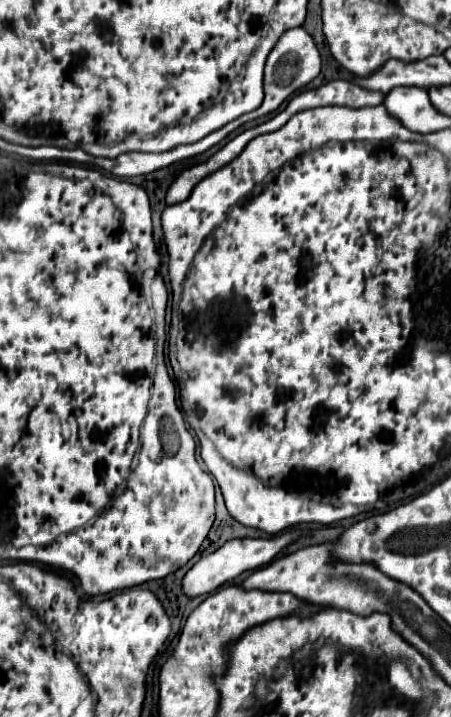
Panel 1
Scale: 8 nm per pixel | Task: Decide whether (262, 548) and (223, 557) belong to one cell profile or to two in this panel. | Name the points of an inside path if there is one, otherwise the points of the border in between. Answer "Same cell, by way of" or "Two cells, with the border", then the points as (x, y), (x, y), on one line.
Same cell, by way of (248, 551)

